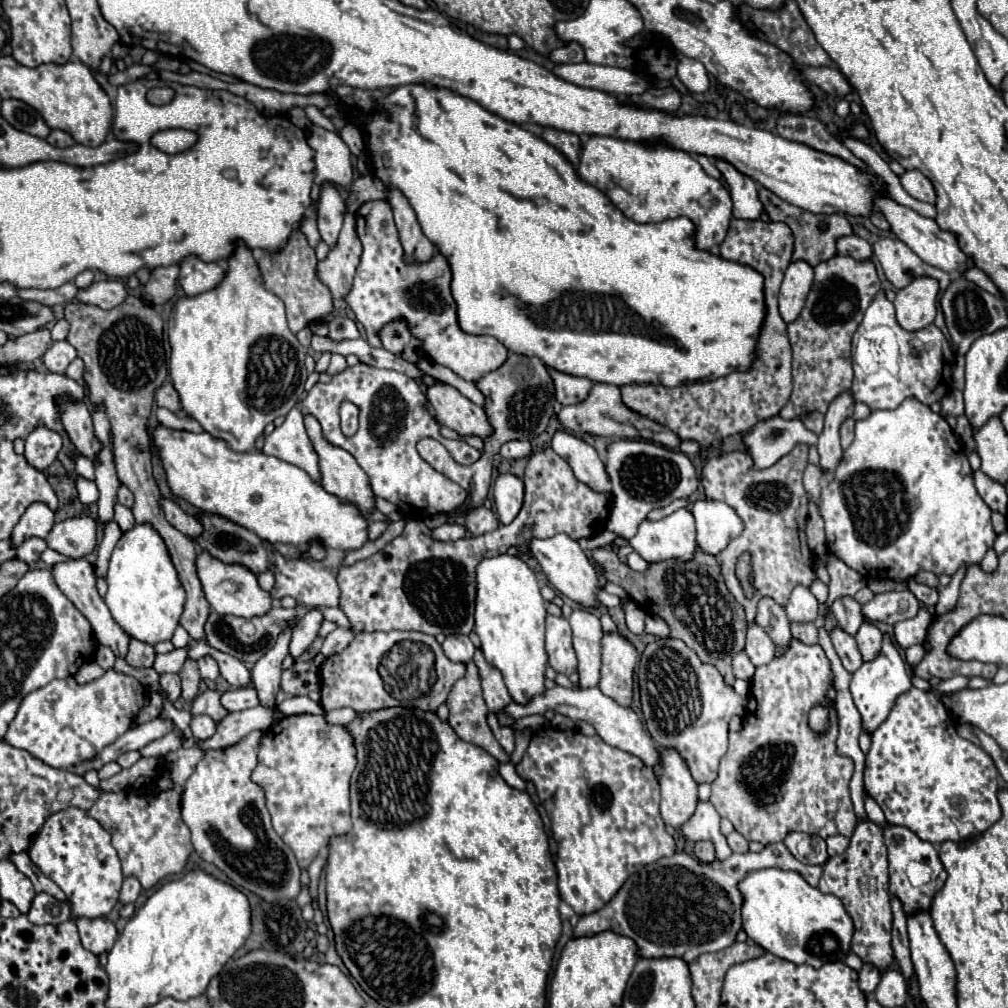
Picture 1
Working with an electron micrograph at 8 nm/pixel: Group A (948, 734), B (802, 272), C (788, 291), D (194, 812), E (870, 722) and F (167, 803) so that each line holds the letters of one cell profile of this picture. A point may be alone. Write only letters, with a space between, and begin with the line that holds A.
A
B C
D
E
F

